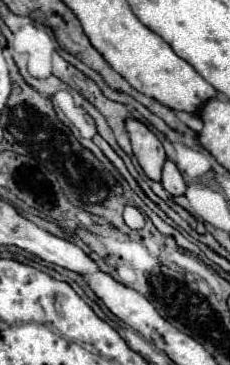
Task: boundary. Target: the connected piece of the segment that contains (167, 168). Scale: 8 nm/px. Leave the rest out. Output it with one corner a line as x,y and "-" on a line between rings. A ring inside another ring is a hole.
165,161
163,165
163,179
161,179
163,187
171,193
171,195
183,195
185,193
185,179
181,175
181,171
177,169
177,165
173,161

